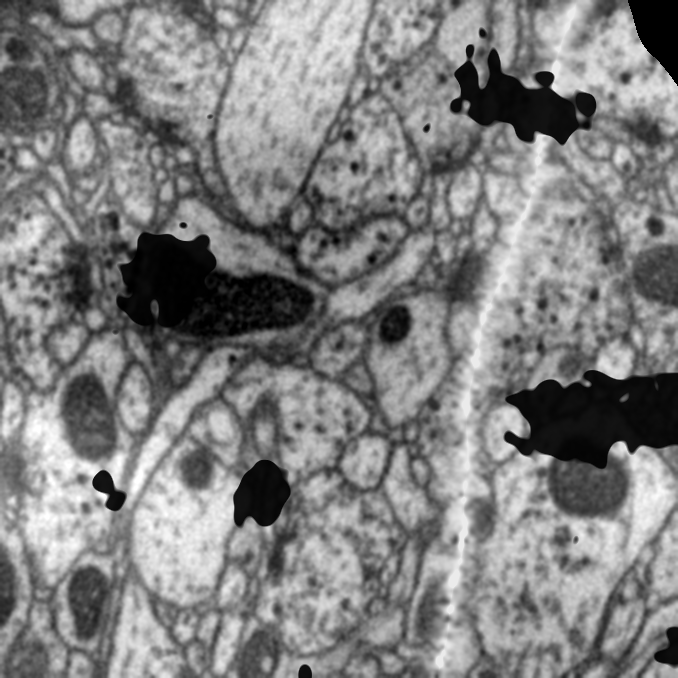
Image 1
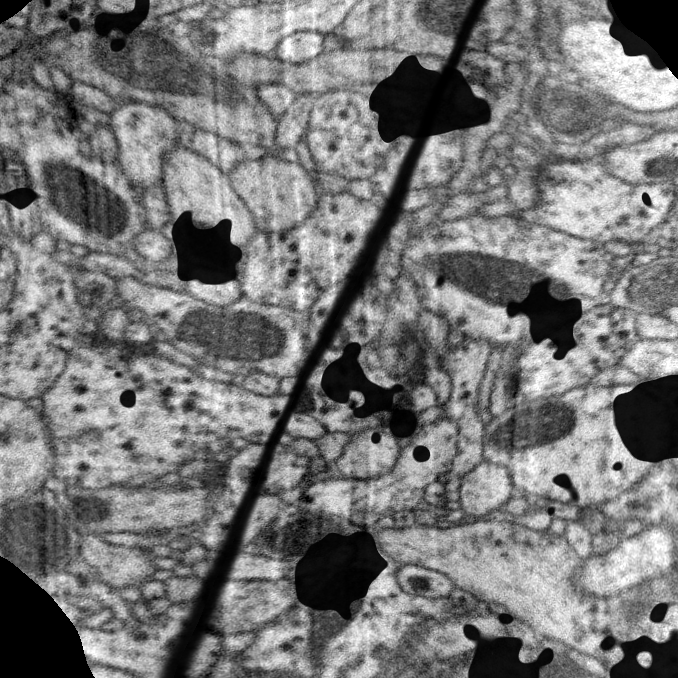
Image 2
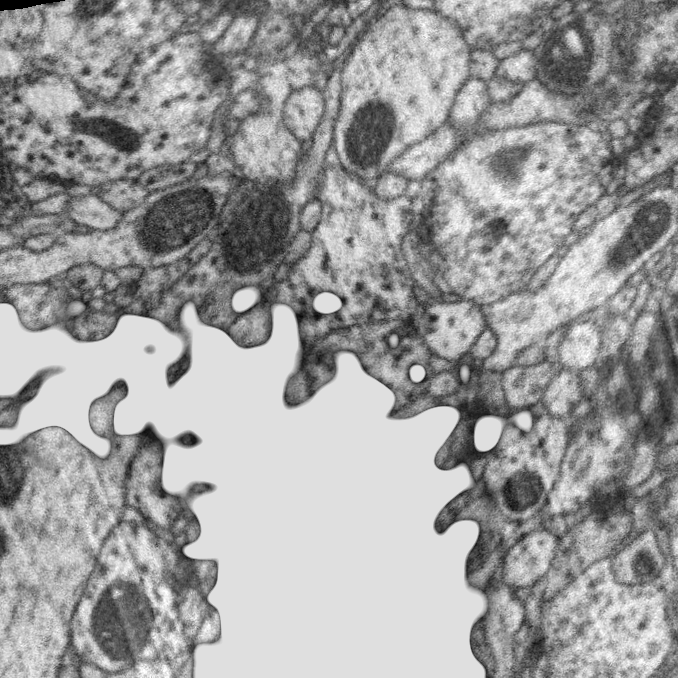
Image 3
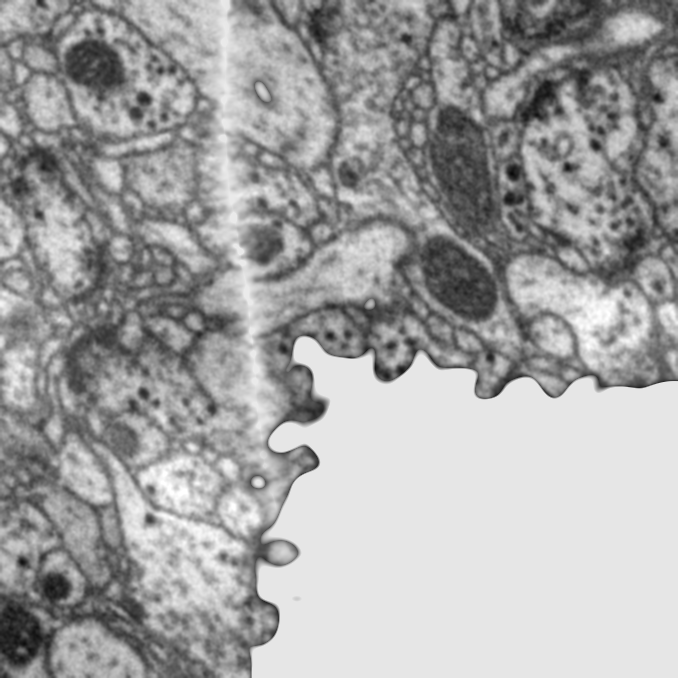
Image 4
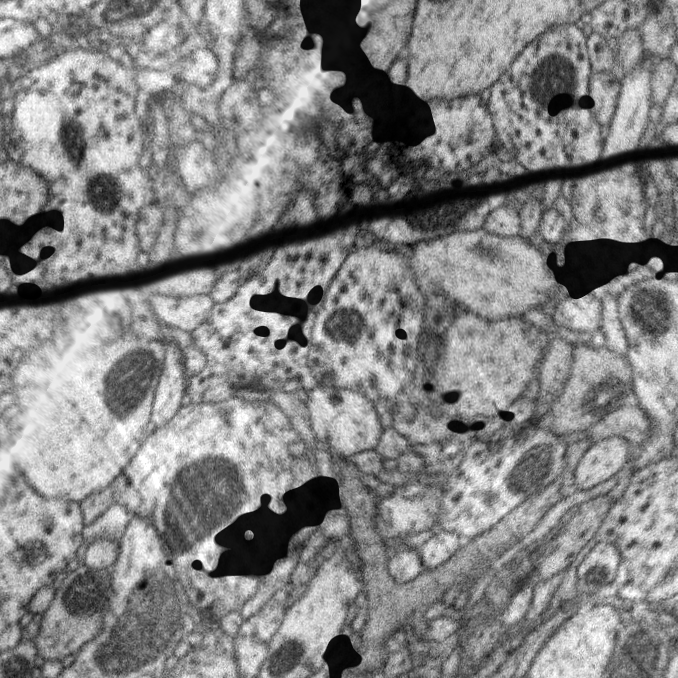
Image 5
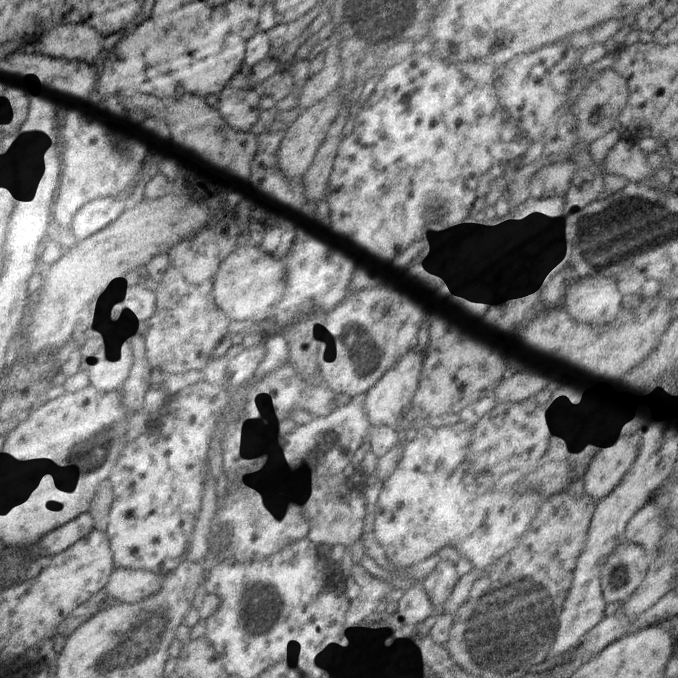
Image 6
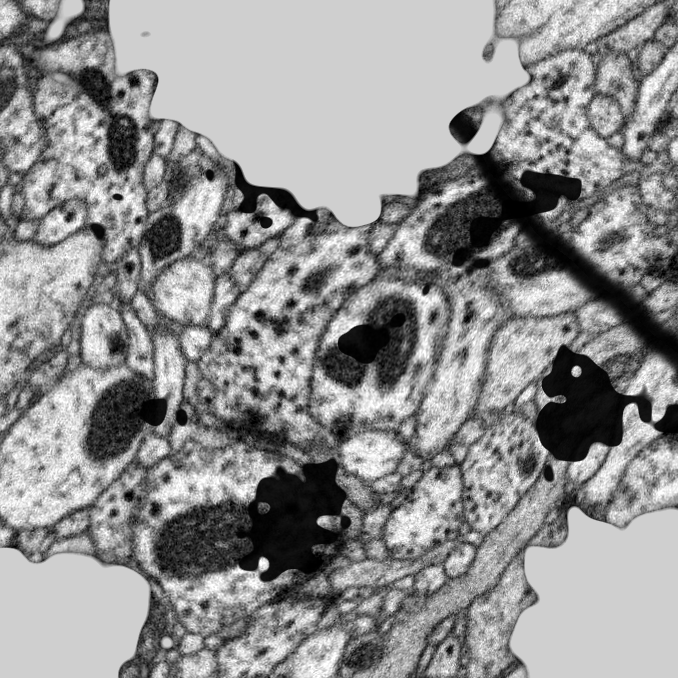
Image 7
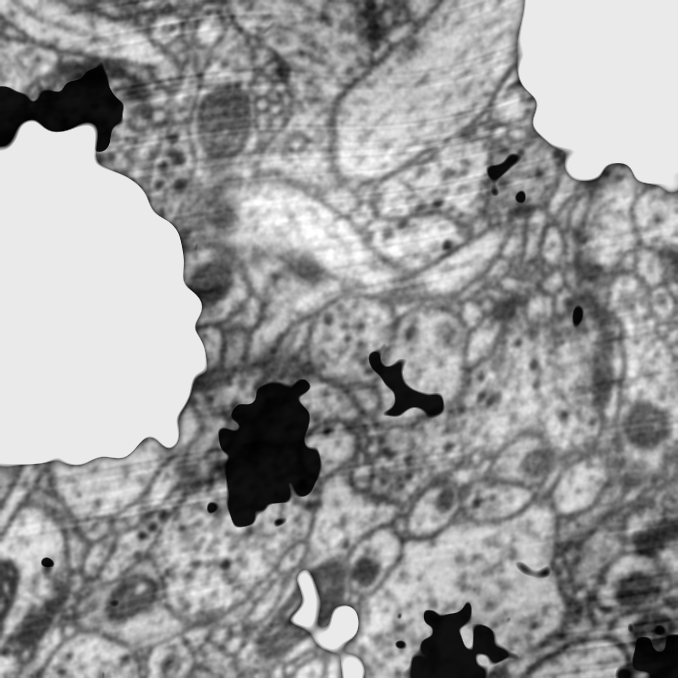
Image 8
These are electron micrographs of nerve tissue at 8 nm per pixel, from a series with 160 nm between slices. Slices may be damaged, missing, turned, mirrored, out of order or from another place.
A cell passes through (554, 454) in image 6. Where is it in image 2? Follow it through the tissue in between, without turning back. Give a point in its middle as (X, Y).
(290, 127)

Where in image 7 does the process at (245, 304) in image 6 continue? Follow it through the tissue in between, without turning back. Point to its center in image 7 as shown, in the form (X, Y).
(184, 293)

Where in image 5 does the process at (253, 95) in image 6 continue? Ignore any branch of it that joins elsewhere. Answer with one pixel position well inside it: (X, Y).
(200, 69)

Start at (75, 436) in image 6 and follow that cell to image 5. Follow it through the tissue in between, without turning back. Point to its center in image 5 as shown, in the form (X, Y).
(98, 418)

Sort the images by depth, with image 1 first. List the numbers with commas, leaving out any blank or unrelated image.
1, 8, 4, 3, 5, 7, 2, 6

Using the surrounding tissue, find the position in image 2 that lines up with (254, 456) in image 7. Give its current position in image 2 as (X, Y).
(453, 324)

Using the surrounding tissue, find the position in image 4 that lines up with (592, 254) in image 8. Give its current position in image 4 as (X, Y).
(78, 265)

